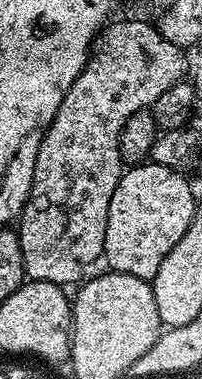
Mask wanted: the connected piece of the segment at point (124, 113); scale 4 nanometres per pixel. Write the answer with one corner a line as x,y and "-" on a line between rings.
116,21
101,30
98,36
94,38
94,47
90,51
90,58
86,60
86,65
80,71
78,78
72,83
72,87
68,87
68,91
64,95
64,103
60,103
60,111
56,111
56,119
52,119
52,123
42,136
40,151
36,151
34,182
30,188
26,206
22,209
22,215
16,222
16,232
20,239
20,251
24,255
26,277
31,281
56,283
63,287
71,287
70,285
74,284
74,286
77,286
83,280
85,266
103,256
104,235
108,231
108,203
112,203
112,191
116,191
124,172
124,162
120,151
120,143
118,142
120,131
124,127
124,123
128,123
128,119
132,119
132,115
136,115
136,111
150,109
154,101
160,99
160,95
164,95
164,91
168,91
168,87
175,85
183,76
182,69
178,66
178,60
181,59
183,50
168,39
164,39
164,35
151,22
149,25
146,21

